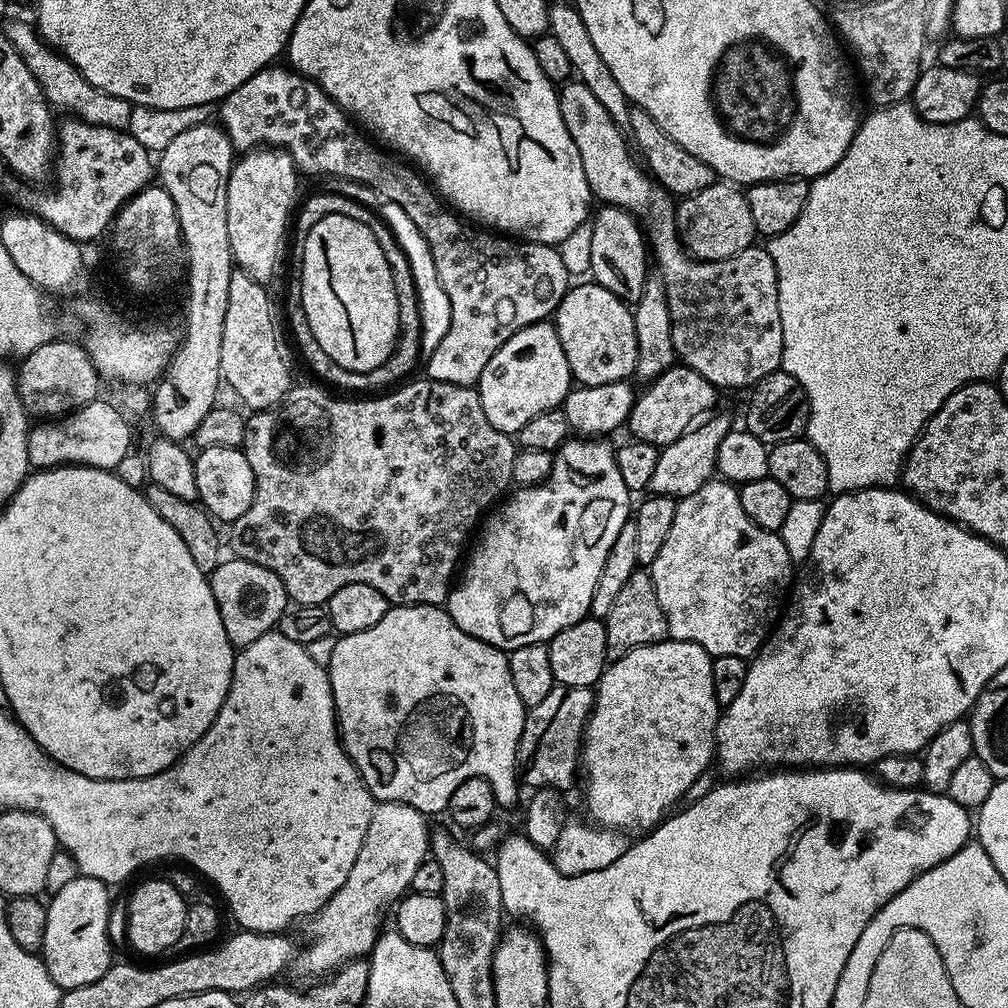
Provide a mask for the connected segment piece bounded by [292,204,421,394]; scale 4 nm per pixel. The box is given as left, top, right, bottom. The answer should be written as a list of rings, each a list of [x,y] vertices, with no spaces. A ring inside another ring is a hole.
[[[364,204],[361,208],[356,208],[356,216],[360,216],[360,222],[366,226],[372,224],[370,230],[374,233],[374,239],[378,241],[378,247],[382,249],[382,254],[386,254],[386,262],[390,266],[390,274],[394,278],[394,290],[398,298],[398,314],[400,315],[400,334],[396,341],[396,349],[390,354],[390,358],[386,358],[386,362],[382,362],[382,366],[378,366],[374,370],[348,372],[342,366],[338,366],[338,362],[334,362],[334,358],[330,358],[330,354],[326,354],[326,350],[322,350],[322,346],[318,346],[318,342],[308,324],[297,322],[292,328],[292,332],[296,335],[296,344],[300,347],[305,362],[325,380],[325,382],[323,381],[325,385],[337,384],[340,388],[349,388],[352,391],[349,393],[352,394],[372,394],[377,390],[391,389],[393,386],[399,385],[405,378],[411,377],[413,375],[411,372],[416,368],[416,360],[421,359],[419,296],[416,293],[410,262],[407,260],[406,254],[403,253],[402,246],[395,240],[395,236],[388,225],[371,207]],[[375,388],[380,389],[375,390]]]

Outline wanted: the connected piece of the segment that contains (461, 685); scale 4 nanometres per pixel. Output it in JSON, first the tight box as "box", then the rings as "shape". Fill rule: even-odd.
{"box":[326,604,526,814],"shape":[[[398,604],[389,607],[382,622],[370,626],[370,630],[358,630],[358,634],[340,636],[326,669],[326,682],[332,688],[334,724],[340,733],[340,743],[349,761],[356,768],[358,779],[370,790],[373,801],[389,800],[399,804],[409,804],[425,814],[443,813],[450,802],[450,794],[454,794],[454,790],[458,790],[458,786],[462,786],[466,778],[488,780],[494,790],[497,805],[501,809],[510,807],[519,798],[522,784],[518,779],[516,751],[518,742],[522,738],[526,709],[522,698],[518,698],[518,693],[514,691],[507,655],[501,649],[466,634],[466,630],[458,630],[454,618],[450,618],[450,614],[443,607],[434,604]]]}

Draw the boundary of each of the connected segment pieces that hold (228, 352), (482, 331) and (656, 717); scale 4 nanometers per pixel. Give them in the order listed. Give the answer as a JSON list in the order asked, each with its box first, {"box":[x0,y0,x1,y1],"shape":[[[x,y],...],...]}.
[{"box":[222,270,293,410],"shape":[[[239,270],[230,278],[230,298],[226,301],[226,318],[222,326],[223,383],[236,391],[236,396],[248,410],[275,408],[293,387],[292,372],[280,353],[280,336],[272,317],[272,300],[261,281]]]},{"box":[218,67,570,388],"shape":[[[276,67],[263,68],[258,74],[246,78],[246,82],[238,86],[238,90],[219,101],[218,123],[230,138],[233,149],[240,154],[265,146],[281,149],[290,153],[292,161],[301,173],[309,172],[318,178],[345,176],[347,179],[353,179],[355,183],[375,189],[387,203],[397,204],[404,210],[429,243],[434,265],[437,266],[438,282],[450,300],[450,328],[426,360],[427,379],[467,388],[479,385],[482,370],[486,370],[486,362],[494,358],[496,351],[507,340],[514,338],[518,330],[547,321],[568,293],[570,277],[560,257],[559,247],[551,244],[517,242],[492,230],[480,230],[476,236],[477,229],[465,223],[411,163],[397,158],[383,147],[380,149],[368,144],[369,137],[313,80],[306,78],[301,72],[293,72],[291,67]]]},{"box":[579,638,722,834],"shape":[[[671,638],[630,650],[622,658],[611,661],[600,675],[600,683],[594,688],[592,713],[588,716],[588,725],[584,728],[584,742],[580,749],[579,763],[582,765],[582,784],[584,780],[584,808],[588,811],[587,819],[593,825],[610,828],[625,834],[644,834],[656,827],[687,797],[690,786],[700,775],[709,771],[716,750],[716,723],[720,721],[722,706],[714,698],[714,674],[712,673],[712,657],[702,646],[685,640]]]}]

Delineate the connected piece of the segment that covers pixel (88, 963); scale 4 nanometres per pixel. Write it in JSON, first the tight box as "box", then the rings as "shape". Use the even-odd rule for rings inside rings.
{"box":[42,875,114,990],"shape":[[[78,875],[74,882],[62,886],[47,901],[50,915],[46,918],[46,938],[42,963],[53,985],[61,990],[98,982],[114,963],[112,944],[108,941],[109,885],[97,877]],[[44,956],[44,957],[43,957]]]}

